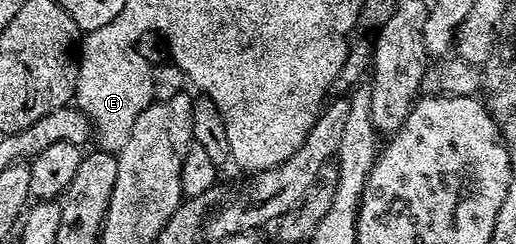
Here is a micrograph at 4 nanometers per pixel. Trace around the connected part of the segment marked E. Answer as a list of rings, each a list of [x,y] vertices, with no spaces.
[[[137,42],[127,43],[123,51],[119,47],[111,47],[111,51],[87,51],[87,55],[81,51],[77,55],[77,74],[75,76],[75,98],[79,110],[87,115],[91,123],[93,139],[102,150],[112,153],[118,153],[129,141],[129,133],[133,129],[133,121],[147,106],[152,103],[151,93],[151,67],[142,59],[137,49]]]

